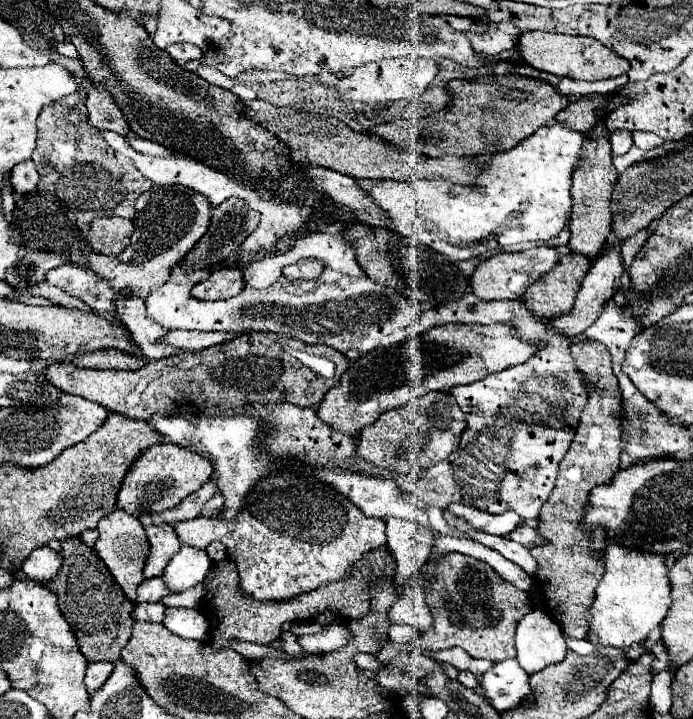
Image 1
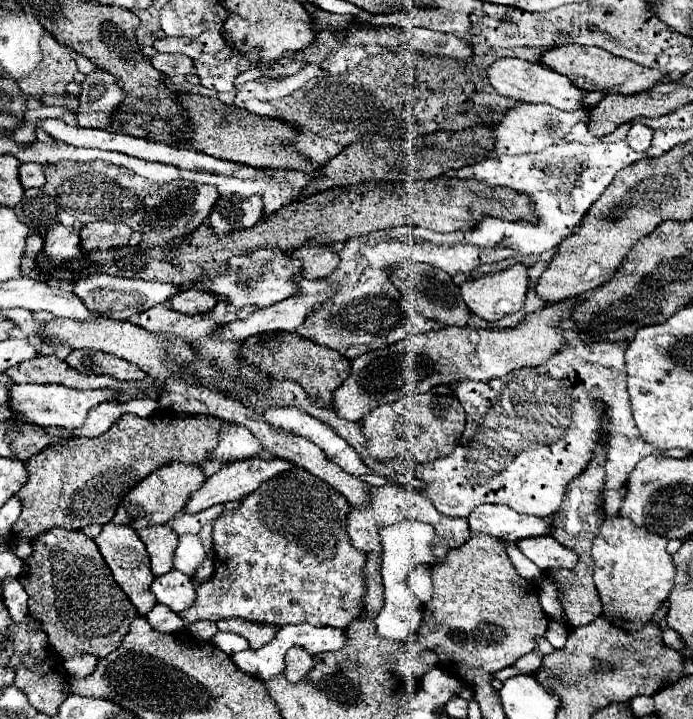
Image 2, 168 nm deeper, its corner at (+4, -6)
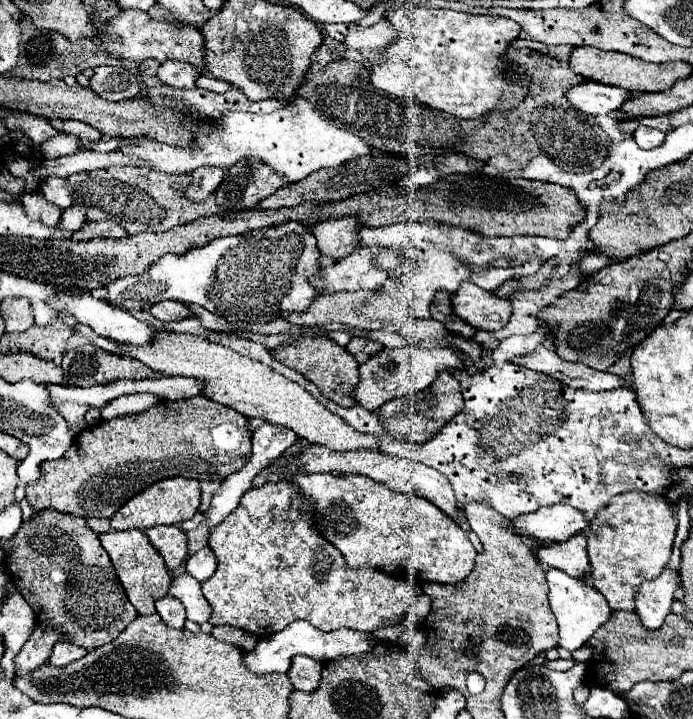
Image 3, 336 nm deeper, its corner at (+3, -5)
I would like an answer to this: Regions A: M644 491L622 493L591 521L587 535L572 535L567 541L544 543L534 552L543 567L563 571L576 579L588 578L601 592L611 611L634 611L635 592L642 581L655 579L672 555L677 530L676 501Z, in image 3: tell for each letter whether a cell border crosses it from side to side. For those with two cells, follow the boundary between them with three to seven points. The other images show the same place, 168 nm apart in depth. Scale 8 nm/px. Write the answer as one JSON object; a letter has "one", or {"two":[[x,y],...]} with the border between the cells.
{"A":{"two":[[586,536],[586,550],[589,560],[588,577]]}}

